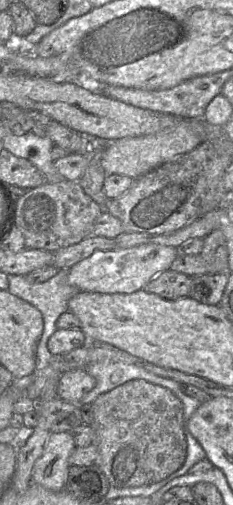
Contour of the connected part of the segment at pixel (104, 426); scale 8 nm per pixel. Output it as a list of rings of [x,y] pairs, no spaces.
[[[143,379],[128,381],[104,394],[92,403],[94,442],[98,455],[95,461],[110,486],[116,488],[141,487],[158,483],[179,470],[187,456],[187,440],[183,428],[184,407],[169,389]]]

